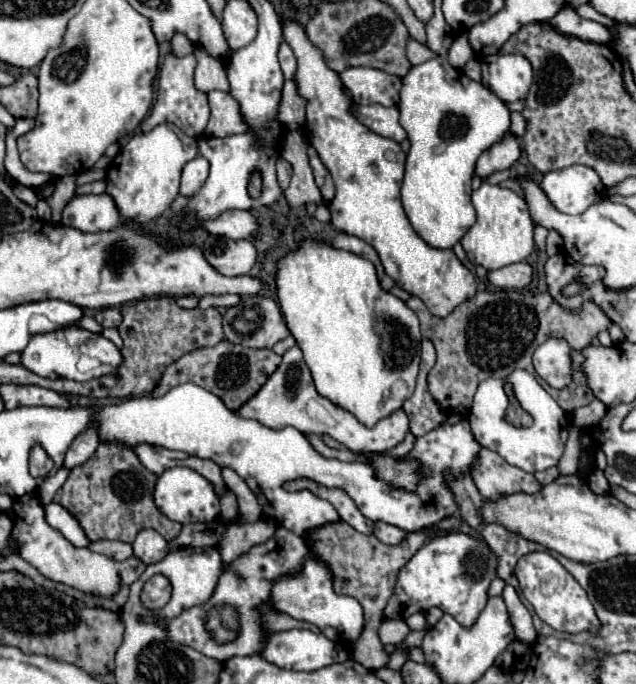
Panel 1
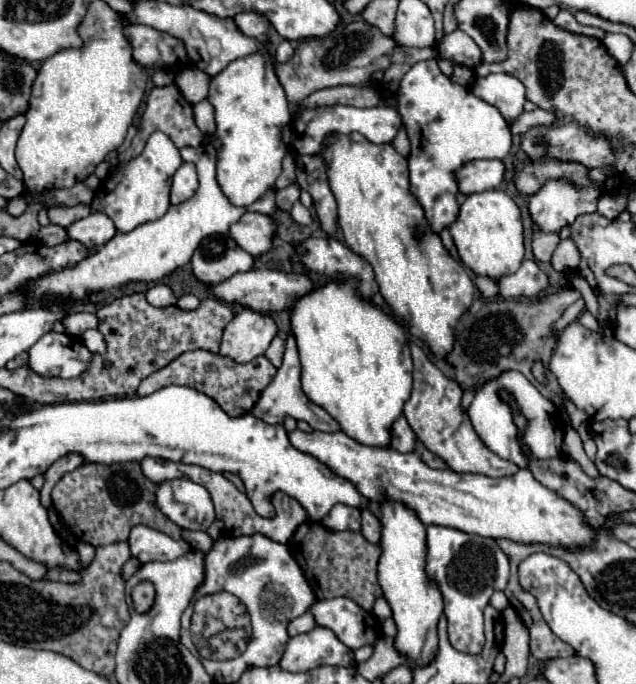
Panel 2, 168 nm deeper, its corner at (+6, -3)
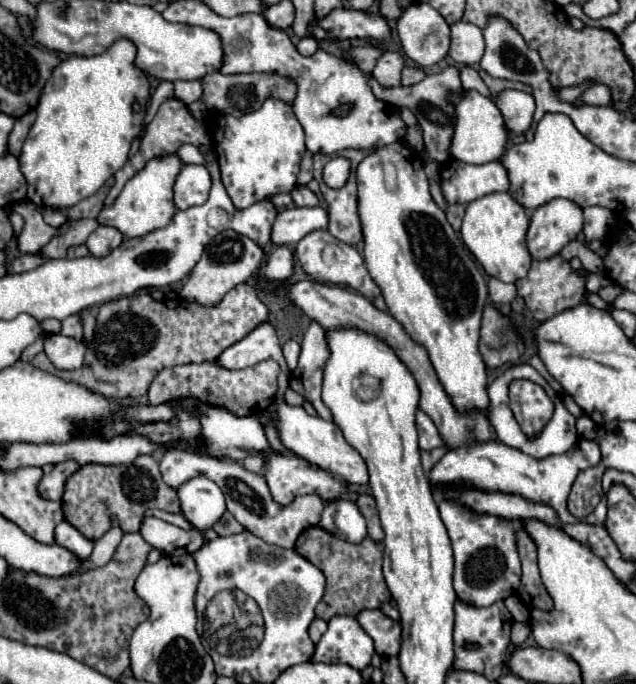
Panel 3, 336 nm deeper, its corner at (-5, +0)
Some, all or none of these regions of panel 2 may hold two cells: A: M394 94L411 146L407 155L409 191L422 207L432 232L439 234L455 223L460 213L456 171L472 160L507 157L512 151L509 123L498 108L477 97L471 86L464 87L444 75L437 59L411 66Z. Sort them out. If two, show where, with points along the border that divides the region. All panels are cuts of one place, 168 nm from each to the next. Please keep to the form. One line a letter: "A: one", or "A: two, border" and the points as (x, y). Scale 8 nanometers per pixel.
A: one

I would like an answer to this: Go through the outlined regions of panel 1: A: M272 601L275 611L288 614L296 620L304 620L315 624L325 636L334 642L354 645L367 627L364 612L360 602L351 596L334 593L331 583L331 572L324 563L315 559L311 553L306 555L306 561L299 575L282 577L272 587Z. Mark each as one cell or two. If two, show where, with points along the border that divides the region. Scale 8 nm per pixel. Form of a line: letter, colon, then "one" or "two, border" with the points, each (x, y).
A: one

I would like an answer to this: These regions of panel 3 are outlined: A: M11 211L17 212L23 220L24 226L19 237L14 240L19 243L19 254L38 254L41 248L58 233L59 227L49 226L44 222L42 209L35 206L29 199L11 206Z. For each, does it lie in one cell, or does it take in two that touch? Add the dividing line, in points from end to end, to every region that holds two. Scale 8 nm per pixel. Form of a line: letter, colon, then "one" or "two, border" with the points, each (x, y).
A: one

